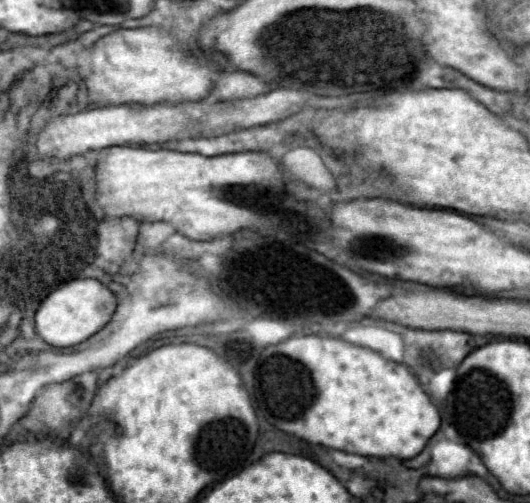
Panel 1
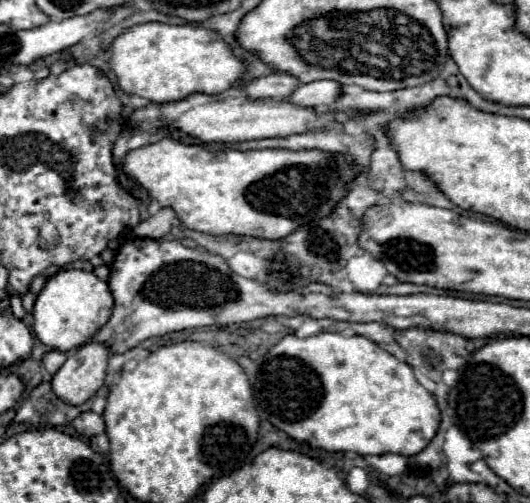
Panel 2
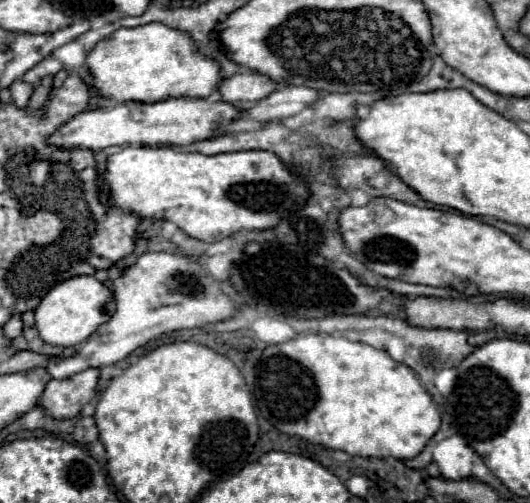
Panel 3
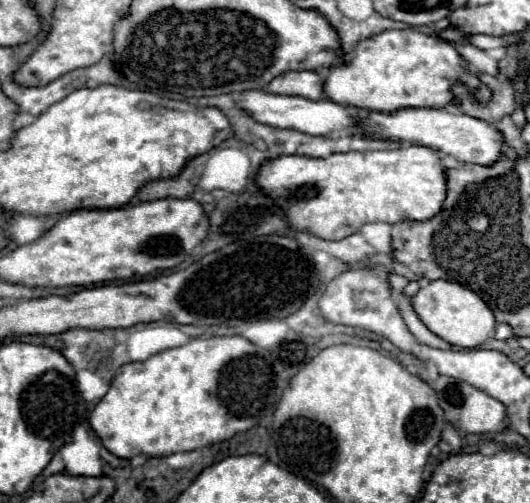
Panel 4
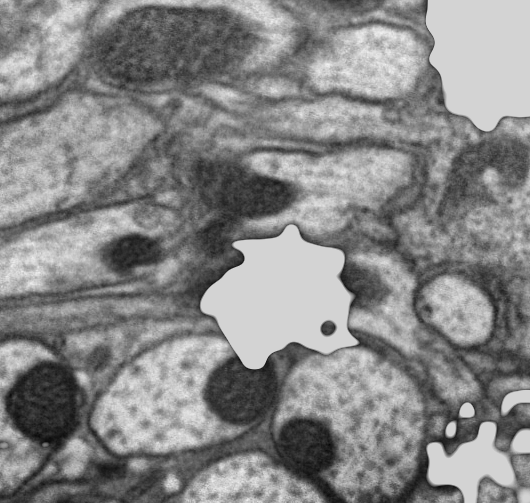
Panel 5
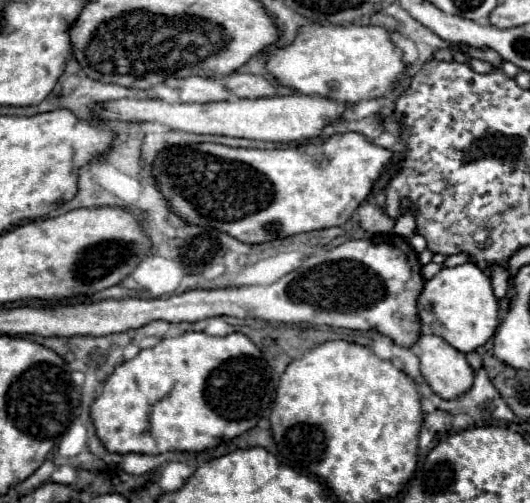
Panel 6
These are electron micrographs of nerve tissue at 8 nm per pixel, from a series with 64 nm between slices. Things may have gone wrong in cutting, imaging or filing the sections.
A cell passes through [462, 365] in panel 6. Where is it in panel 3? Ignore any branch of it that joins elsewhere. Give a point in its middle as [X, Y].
[62, 399]

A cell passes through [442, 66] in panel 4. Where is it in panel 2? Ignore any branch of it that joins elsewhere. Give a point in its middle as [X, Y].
[160, 63]

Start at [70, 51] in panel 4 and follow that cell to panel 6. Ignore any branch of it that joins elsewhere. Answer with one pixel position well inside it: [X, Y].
[18, 65]

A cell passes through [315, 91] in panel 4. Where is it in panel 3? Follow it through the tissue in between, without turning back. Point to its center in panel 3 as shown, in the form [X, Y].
[243, 87]

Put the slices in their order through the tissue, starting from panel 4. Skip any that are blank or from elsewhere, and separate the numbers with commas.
4, 1, 3, 5, 2, 6

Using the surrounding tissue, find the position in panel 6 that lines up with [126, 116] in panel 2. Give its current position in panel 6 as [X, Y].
[403, 116]

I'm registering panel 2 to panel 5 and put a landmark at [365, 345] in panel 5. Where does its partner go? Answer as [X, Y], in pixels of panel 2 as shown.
[164, 345]

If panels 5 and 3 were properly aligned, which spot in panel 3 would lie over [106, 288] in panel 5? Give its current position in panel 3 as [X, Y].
[423, 288]

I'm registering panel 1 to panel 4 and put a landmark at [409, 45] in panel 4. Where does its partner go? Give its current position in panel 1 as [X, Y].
[120, 45]

